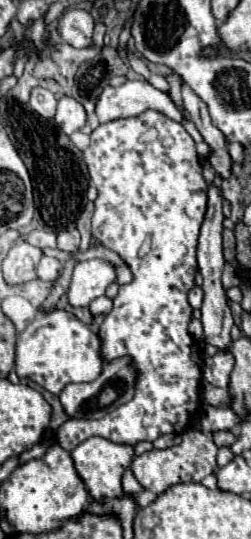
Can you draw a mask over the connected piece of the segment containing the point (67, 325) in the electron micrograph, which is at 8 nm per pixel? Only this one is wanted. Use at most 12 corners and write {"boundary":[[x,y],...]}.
{"boundary":[[40,310],[16,366],[48,392],[92,382],[100,338],[66,310]]}

